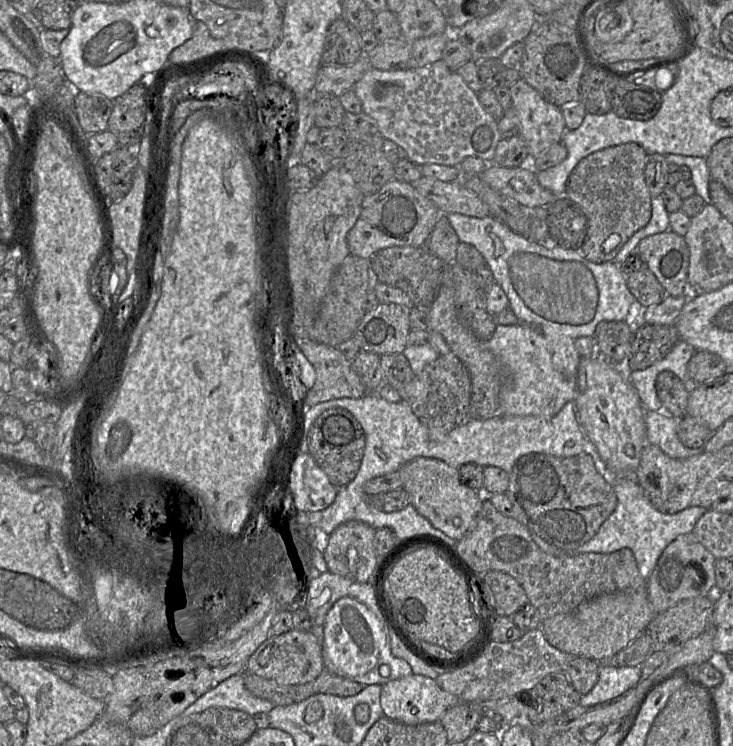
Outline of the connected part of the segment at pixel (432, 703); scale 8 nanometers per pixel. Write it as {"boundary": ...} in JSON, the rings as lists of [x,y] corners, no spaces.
{"boundary":[[[412,674],[382,685],[380,704],[385,717],[406,725],[420,725],[439,721],[452,706],[462,702],[457,696],[440,688],[436,680]]]}

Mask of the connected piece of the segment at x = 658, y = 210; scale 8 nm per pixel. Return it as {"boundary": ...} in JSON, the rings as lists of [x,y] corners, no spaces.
{"boundary":[[[661,196],[652,197],[651,201],[652,214],[649,223],[637,231],[620,249],[613,262],[621,264],[626,256],[633,250],[637,249],[639,242],[651,235],[663,233],[670,230],[669,214],[665,208]]]}

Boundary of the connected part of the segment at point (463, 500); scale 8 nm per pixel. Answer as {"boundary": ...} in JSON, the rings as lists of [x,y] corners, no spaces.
{"boundary":[[[416,457],[400,467],[403,489],[409,495],[409,504],[425,517],[434,528],[459,541],[473,527],[481,509],[483,495],[460,482],[458,469],[445,462],[428,457]]]}

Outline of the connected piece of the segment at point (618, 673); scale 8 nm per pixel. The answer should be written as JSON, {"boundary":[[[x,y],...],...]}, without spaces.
{"boundary":[[[600,666],[595,686],[581,696],[579,705],[592,707],[610,701],[637,685],[641,677],[641,666]]]}

